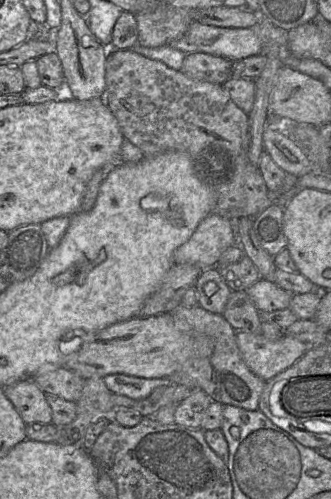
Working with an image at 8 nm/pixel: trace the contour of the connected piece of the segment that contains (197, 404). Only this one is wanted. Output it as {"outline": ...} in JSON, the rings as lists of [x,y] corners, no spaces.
{"outline":[[[192,389],[192,393],[176,405],[175,423],[190,429],[200,429],[203,414],[214,401],[202,389]]]}

